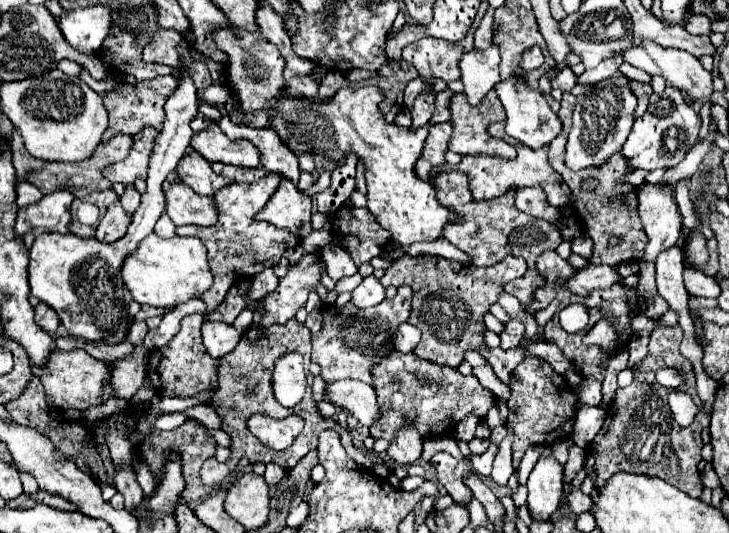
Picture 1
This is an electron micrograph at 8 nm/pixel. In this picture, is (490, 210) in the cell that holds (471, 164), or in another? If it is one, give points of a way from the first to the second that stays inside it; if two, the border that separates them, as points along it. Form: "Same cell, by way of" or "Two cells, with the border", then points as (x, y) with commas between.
Two cells, with the border (432, 181), (444, 173), (452, 171), (463, 173), (467, 175), (472, 198), (477, 202), (492, 200), (496, 197), (501, 197), (506, 191), (515, 190)

